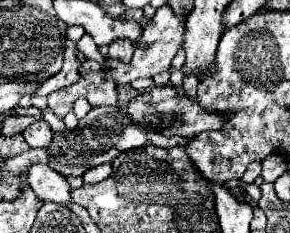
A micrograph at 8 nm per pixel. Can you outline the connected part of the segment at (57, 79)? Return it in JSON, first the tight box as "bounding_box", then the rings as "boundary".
{"bounding_box":[37,40,81,96],"boundary":[[[66,40],[63,68],[39,86],[37,96],[49,96],[51,92],[55,92],[59,88],[65,88],[65,86],[71,86],[79,80],[79,66],[81,64],[75,62],[75,54],[77,54],[77,46],[71,40]]]}

